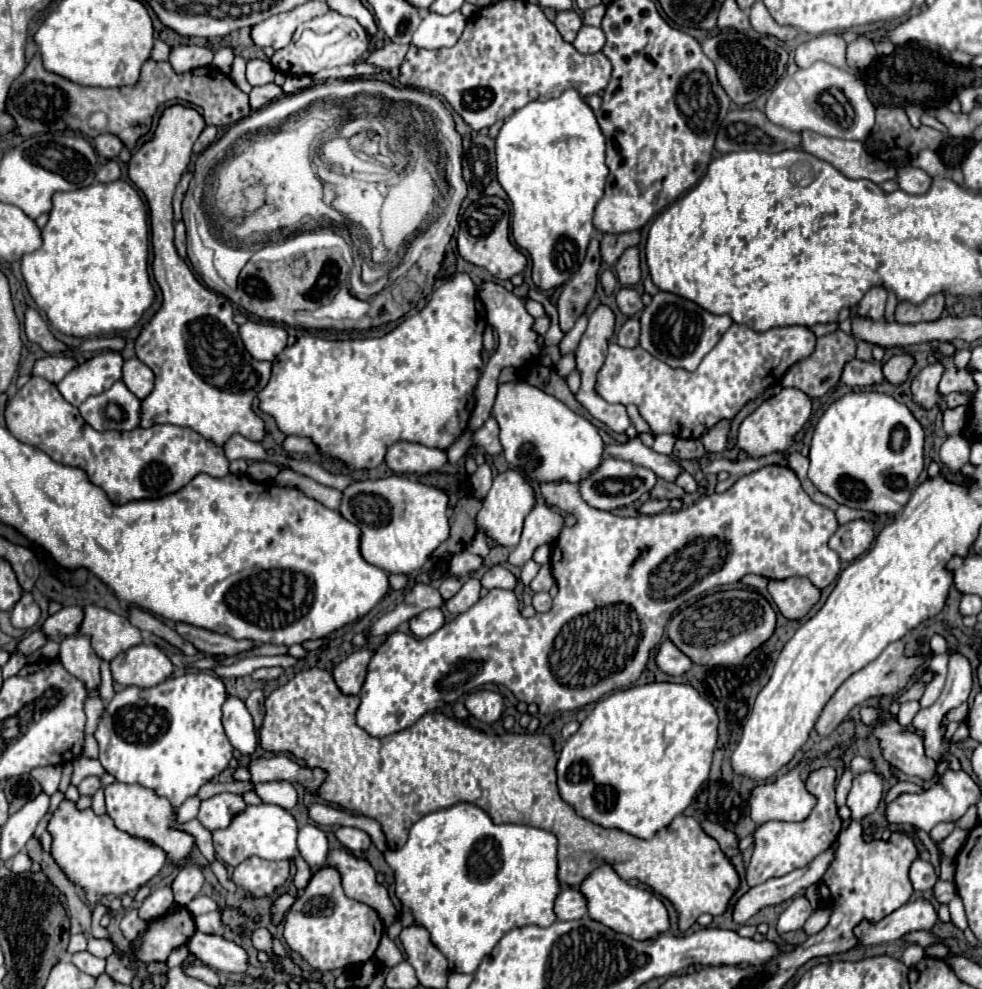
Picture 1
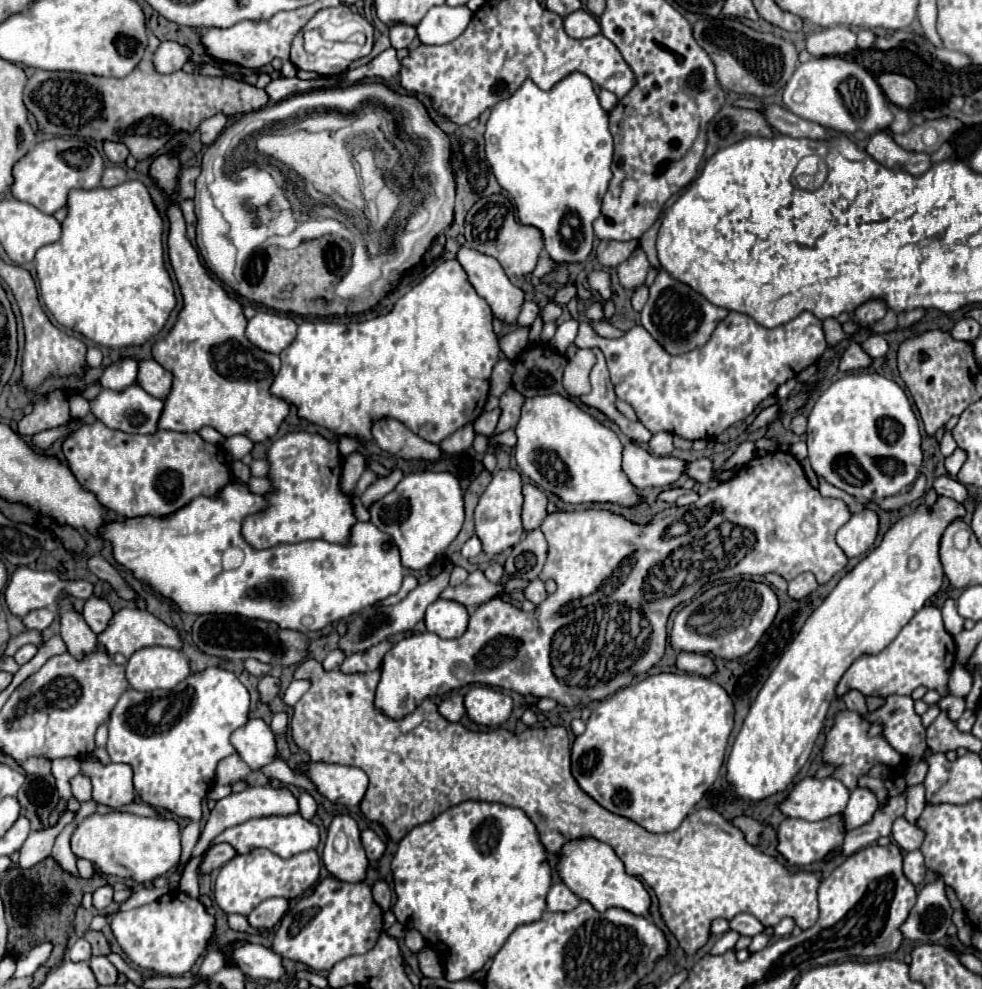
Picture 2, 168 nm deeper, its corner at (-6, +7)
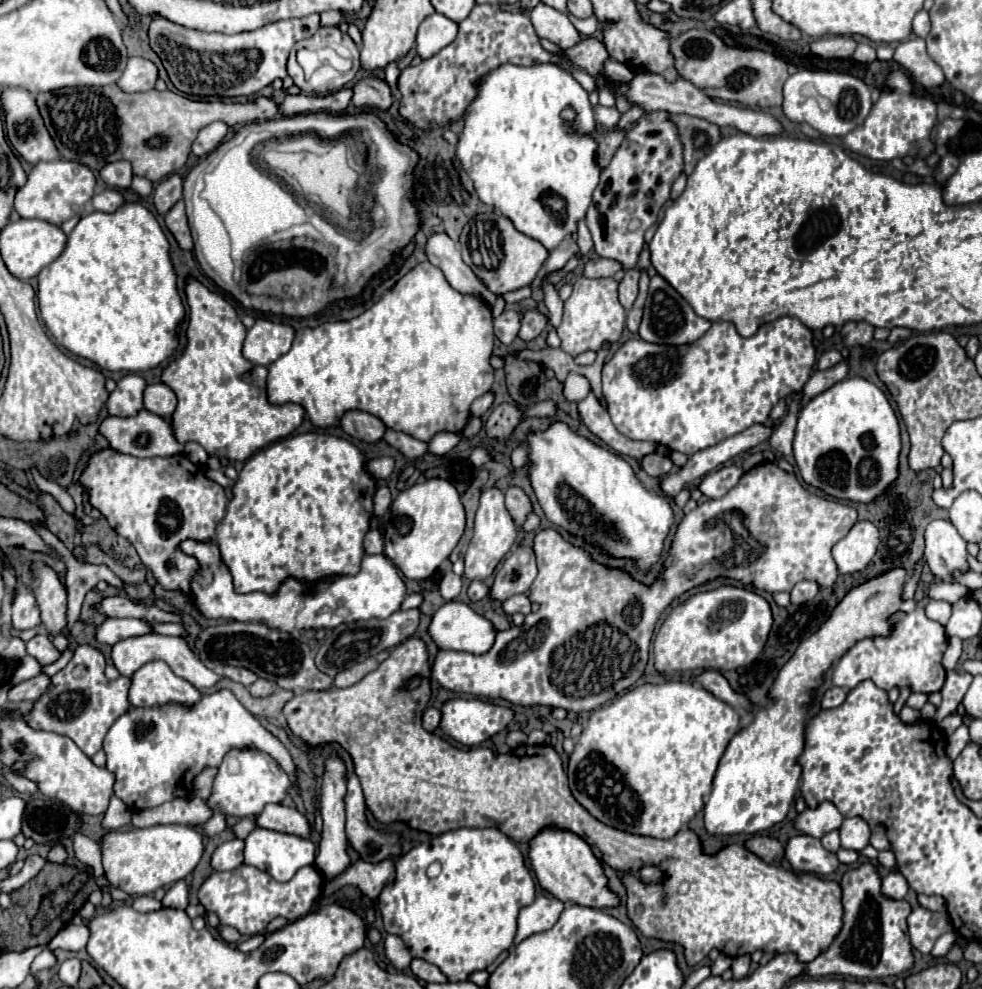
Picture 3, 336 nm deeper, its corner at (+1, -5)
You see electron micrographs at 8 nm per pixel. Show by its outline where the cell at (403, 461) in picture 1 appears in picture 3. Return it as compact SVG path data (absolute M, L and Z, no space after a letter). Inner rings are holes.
M363 410L345 412L339 424L351 438L359 438L363 442L377 442L385 432L385 424L377 416Z

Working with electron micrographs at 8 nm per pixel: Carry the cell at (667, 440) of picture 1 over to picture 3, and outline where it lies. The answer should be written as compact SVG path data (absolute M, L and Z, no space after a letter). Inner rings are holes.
M647 454L641 462L643 470L649 474L649 476L655 476L655 478L663 478L671 472L673 464L667 456L657 456L657 454Z

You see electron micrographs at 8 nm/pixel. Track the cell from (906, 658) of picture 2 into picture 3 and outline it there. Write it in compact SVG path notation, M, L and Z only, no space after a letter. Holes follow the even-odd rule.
M917 606L913 612L897 612L889 618L891 630L887 636L871 636L855 642L833 666L833 684L847 690L855 688L861 680L873 680L879 688L891 690L893 686L911 686L913 692L937 692L945 682L945 670L941 666L943 652L947 648L945 628L929 620L925 610Z

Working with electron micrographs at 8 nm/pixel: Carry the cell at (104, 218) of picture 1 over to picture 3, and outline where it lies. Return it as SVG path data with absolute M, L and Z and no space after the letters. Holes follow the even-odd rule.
M131 202L113 214L91 212L83 216L69 234L63 254L41 270L37 281L39 312L51 336L67 352L91 360L101 370L137 374L157 368L175 354L185 308L177 292L177 274L169 258L167 236L145 206Z

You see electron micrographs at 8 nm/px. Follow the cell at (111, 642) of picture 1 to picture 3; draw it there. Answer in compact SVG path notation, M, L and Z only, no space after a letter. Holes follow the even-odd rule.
M145 634L145 636L137 636L137 638L127 638L127 640L121 640L113 646L111 650L111 658L113 658L113 664L115 668L121 672L121 676L133 676L143 664L147 662L153 662L153 660L163 660L169 664L169 668L189 680L191 684L195 684L195 688L199 692L207 692L211 686L215 686L223 676L219 676L217 672L209 670L201 658L197 658L197 654L189 648L189 644L183 640L183 638L175 638L175 636L161 636L161 634Z

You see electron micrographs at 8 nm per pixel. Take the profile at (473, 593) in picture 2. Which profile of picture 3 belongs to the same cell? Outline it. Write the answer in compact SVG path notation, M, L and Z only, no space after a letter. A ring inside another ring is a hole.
M517 546L517 550L503 562L491 588L493 598L507 600L515 594L525 594L537 576L535 554L529 546Z

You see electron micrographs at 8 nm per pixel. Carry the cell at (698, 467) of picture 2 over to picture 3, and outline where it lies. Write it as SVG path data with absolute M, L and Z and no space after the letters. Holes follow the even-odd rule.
M723 466L717 472L711 472L703 478L703 482L699 484L699 490L709 496L709 498L721 498L727 494L727 490L731 490L733 486L737 486L739 478L743 476L743 470L737 466Z

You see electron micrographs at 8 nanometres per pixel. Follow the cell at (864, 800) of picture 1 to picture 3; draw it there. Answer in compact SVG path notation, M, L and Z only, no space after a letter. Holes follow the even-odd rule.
M845 818L841 828L839 828L839 834L841 834L841 846L843 848L861 852L869 844L871 830L869 830L867 822L861 818Z

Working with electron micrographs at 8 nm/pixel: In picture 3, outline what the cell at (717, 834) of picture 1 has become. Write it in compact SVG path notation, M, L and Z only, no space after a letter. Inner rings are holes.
M753 836L745 844L755 856L769 864L781 864L785 858L785 846L771 836Z

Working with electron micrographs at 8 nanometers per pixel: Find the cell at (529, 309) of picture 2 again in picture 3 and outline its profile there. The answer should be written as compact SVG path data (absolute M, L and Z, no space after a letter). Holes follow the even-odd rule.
M505 310L499 318L495 318L495 336L503 344L511 344L521 328L521 318L515 310Z

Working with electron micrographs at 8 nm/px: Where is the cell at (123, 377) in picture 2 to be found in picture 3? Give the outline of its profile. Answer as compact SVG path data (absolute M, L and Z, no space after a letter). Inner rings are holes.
M127 374L117 382L115 392L107 400L107 410L111 416L133 416L143 410L143 390L145 380L137 374Z

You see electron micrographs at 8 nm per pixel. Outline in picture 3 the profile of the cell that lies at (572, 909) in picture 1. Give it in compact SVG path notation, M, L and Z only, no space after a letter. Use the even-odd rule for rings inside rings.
M537 896L533 904L521 908L517 918L517 936L513 944L517 946L525 938L529 938L529 934L549 930L557 922L563 908L565 904L553 896Z

